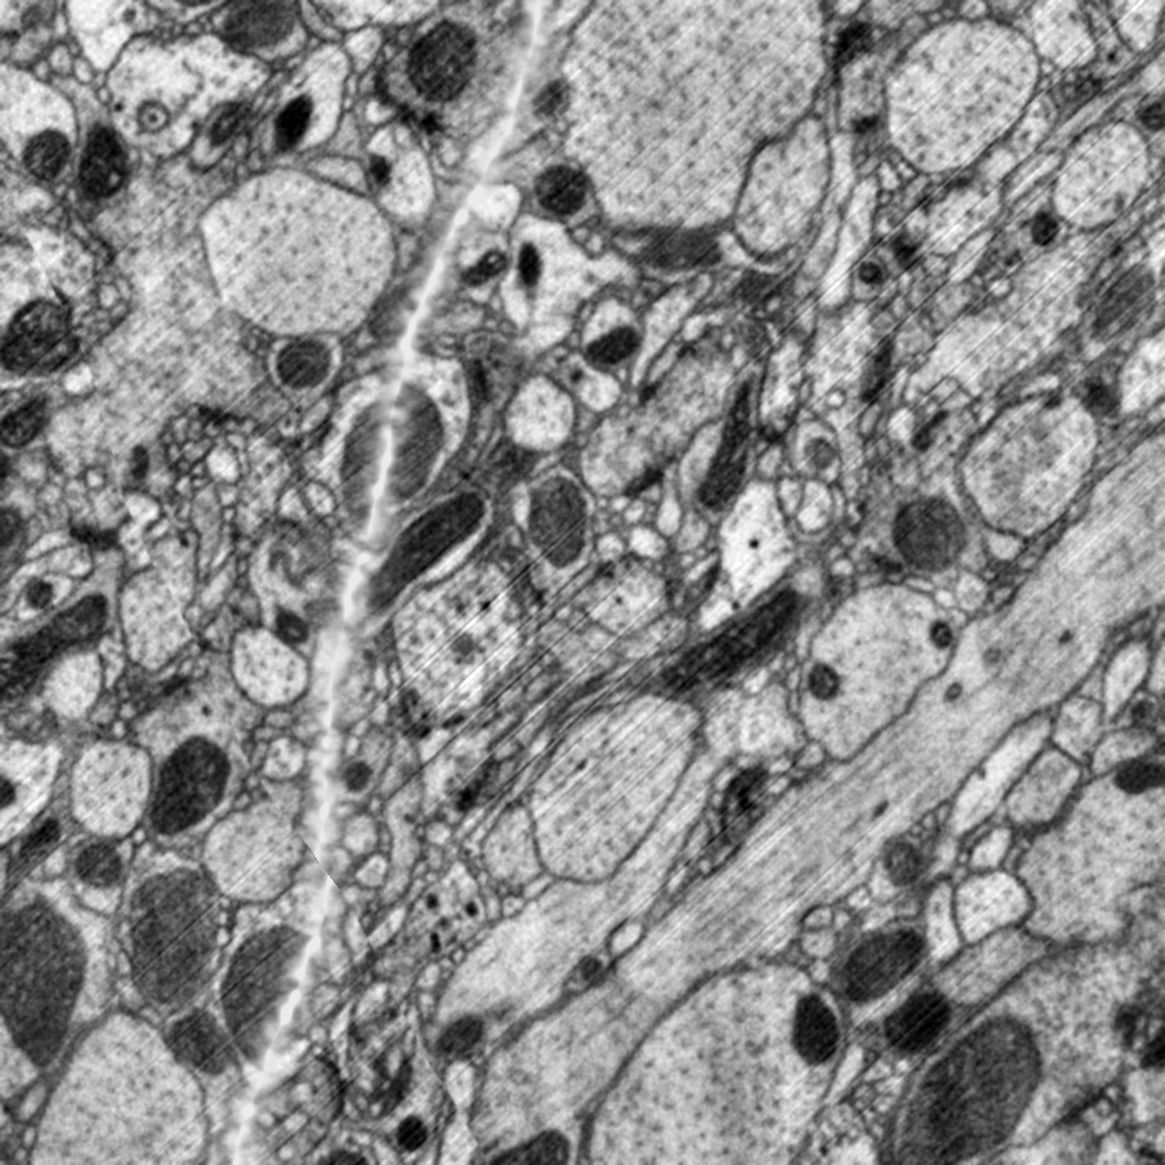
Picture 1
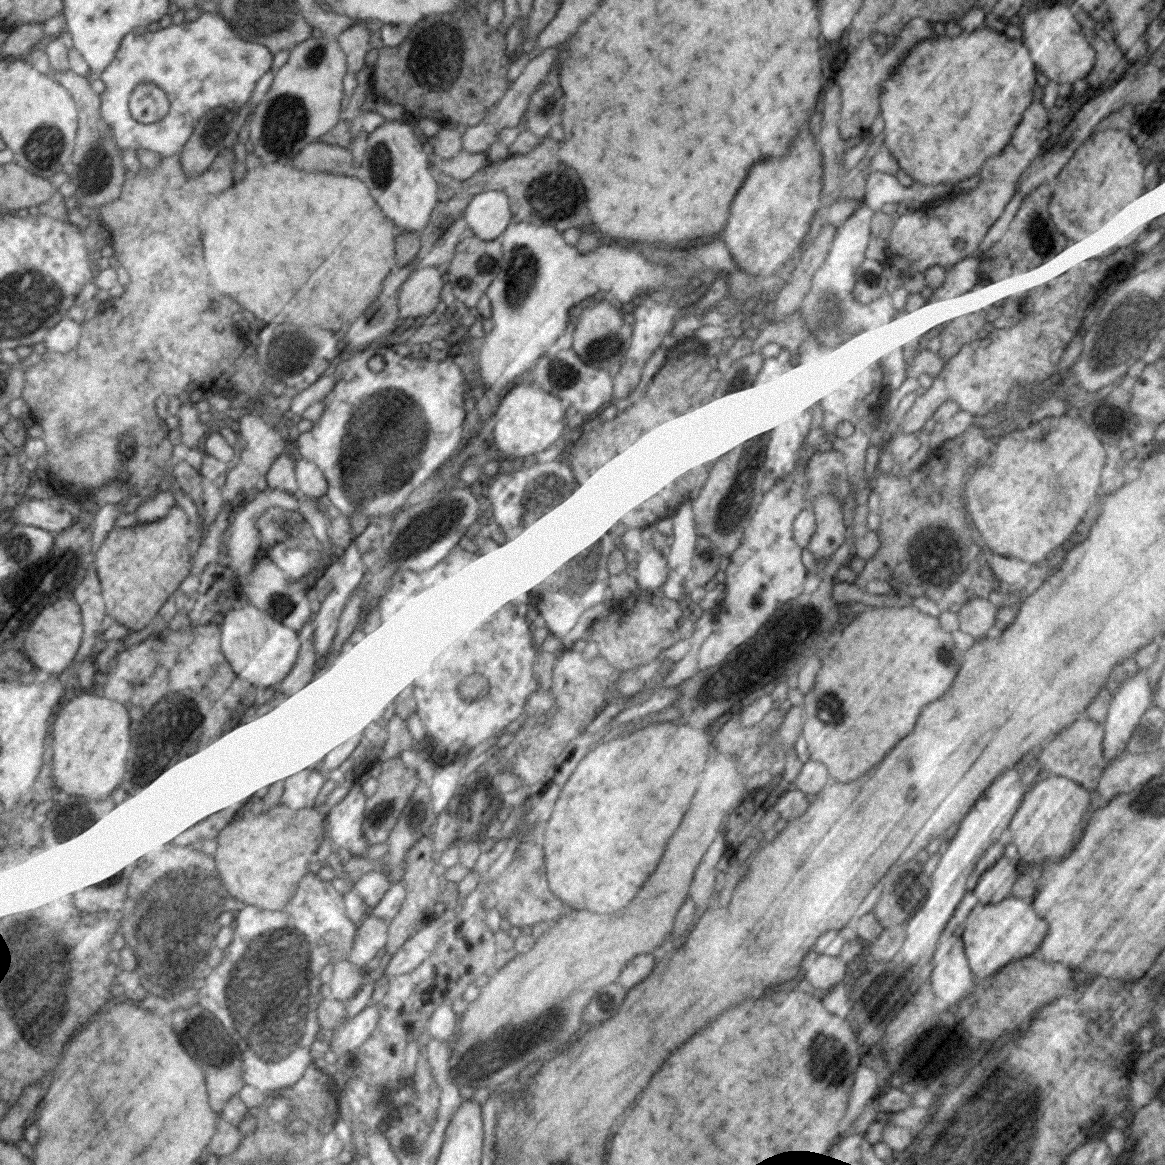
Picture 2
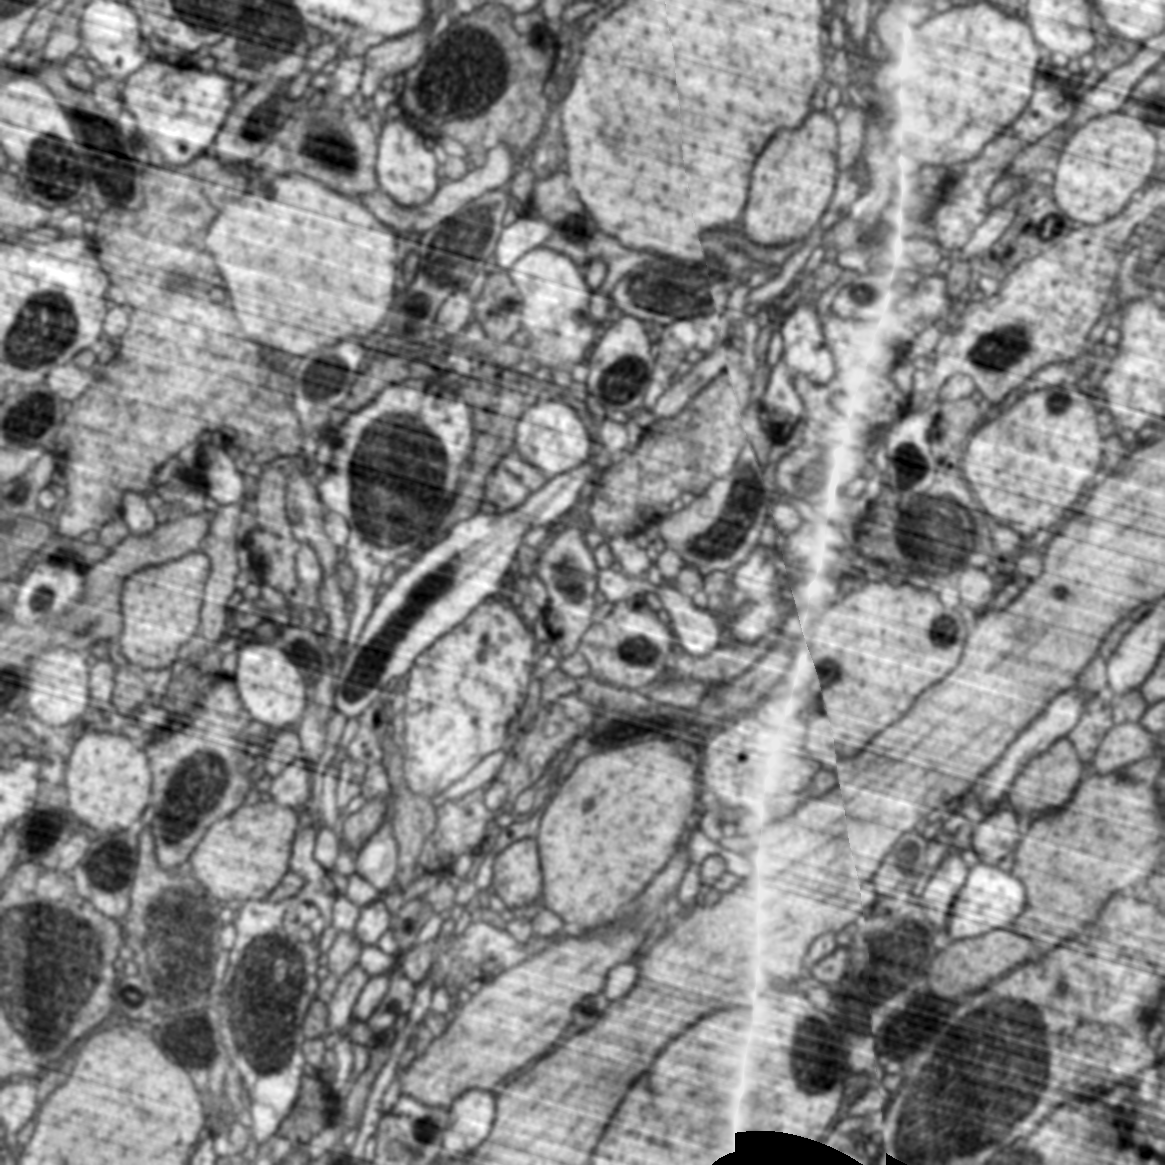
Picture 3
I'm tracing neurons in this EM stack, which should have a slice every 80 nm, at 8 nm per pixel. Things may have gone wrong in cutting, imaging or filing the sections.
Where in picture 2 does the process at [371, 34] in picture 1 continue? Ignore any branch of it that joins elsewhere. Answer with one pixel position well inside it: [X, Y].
[355, 41]

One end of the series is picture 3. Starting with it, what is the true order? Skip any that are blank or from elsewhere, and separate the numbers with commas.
3, 1, 2

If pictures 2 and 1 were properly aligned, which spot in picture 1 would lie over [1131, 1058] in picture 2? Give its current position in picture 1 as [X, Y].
[1119, 1024]

